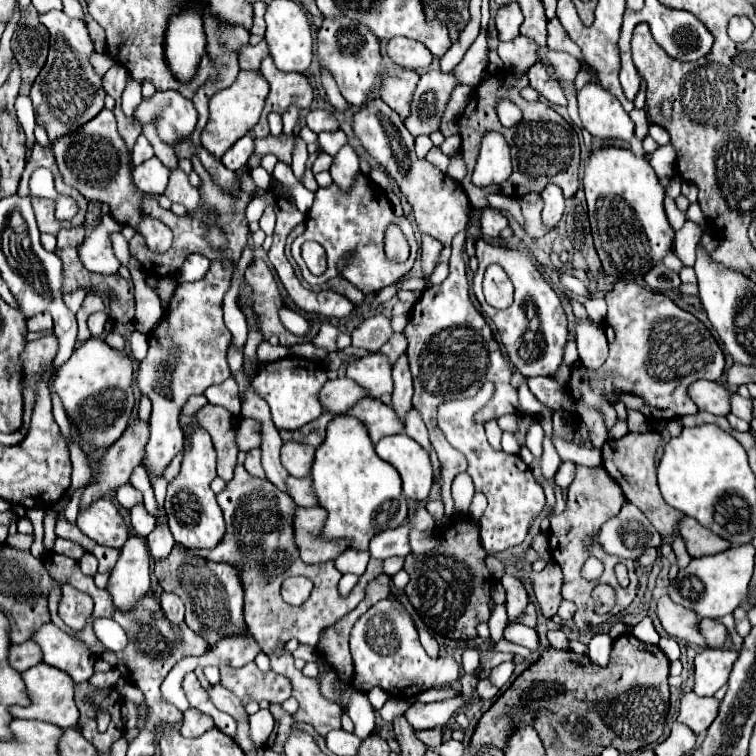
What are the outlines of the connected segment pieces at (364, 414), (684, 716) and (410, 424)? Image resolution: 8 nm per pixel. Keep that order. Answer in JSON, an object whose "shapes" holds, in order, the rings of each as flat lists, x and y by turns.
{"shapes":[[[375,398,359,400,347,414,367,424,373,444,377,444,383,436,399,434,403,430,403,422,399,422,399,416,395,414,395,410,391,410,391,406]],[[689,692,681,698,681,712,677,720,687,724,695,734,701,734,717,718,717,710,719,702,715,698,701,698,695,692]],[[413,408,411,414,407,414,407,418,405,418,405,434,411,436,415,442,419,442,425,450,431,448,425,422,423,422,423,418,419,418,419,412,417,412,415,408]]]}

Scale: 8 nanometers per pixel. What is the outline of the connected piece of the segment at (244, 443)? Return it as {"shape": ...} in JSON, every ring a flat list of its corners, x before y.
{"shape":[[253,418,239,420,239,432,237,432,239,450,249,452,251,448,257,448,259,442,261,442,261,438,259,438,259,422,255,422]]}

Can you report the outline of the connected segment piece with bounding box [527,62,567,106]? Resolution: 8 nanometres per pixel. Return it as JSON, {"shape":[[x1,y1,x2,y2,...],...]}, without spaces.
{"shape":[[537,62,535,66,531,66,531,70,527,72,527,76,529,76,531,88,535,88,547,102,559,104,559,106,567,106,567,98,563,94,561,84,549,76,545,64]]}

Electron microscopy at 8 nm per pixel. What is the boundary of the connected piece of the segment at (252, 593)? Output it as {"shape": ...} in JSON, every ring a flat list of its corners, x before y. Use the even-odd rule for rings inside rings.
{"shape":[[243,466,235,468,233,480,225,486,223,492,217,494,217,502,225,514,227,532,223,540,205,552,191,552,203,556,213,562,229,562,235,564,241,572,241,580,245,586,245,624,251,634,259,642,265,654,271,654,277,644,287,642,289,638,297,638,303,644,317,644,321,632,349,614,363,598,367,585,381,574,381,560,368,562,365,573,359,577,358,583,349,594,347,602,337,592,337,582,341,578,339,570,333,562,325,564,305,564,299,558,299,550,293,540,293,516,295,502,291,496,277,490,267,478,259,480,247,474],[287,576,307,576,313,586,313,600,295,608,281,600,281,582]]}

